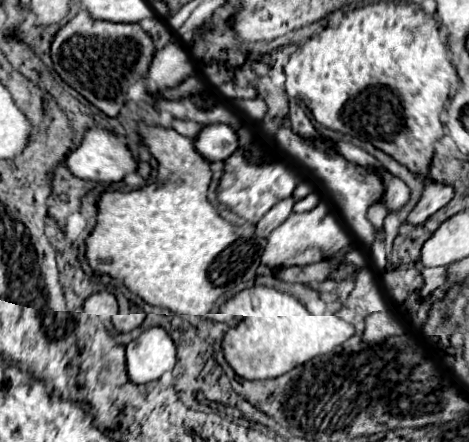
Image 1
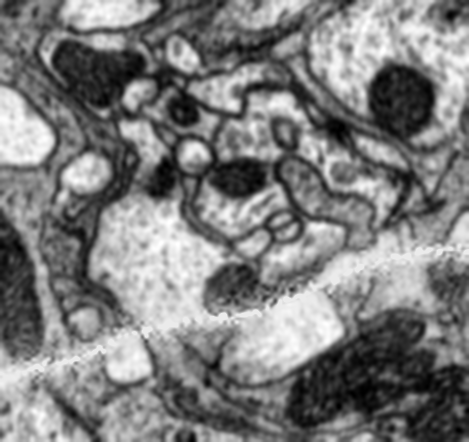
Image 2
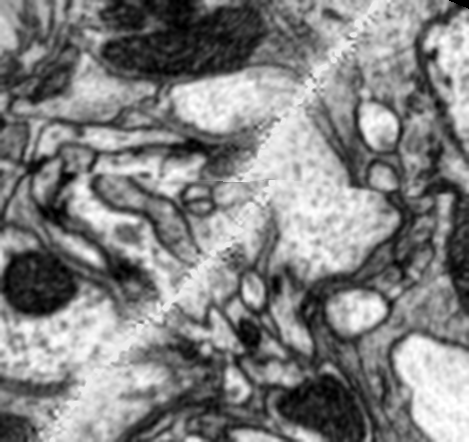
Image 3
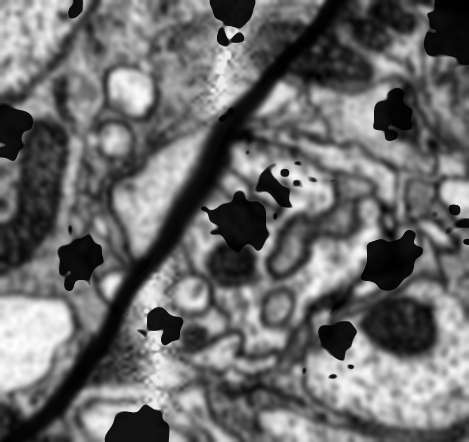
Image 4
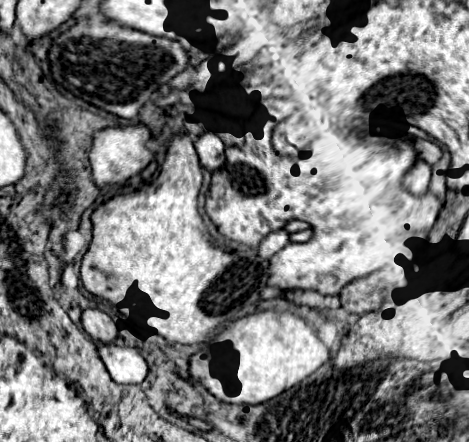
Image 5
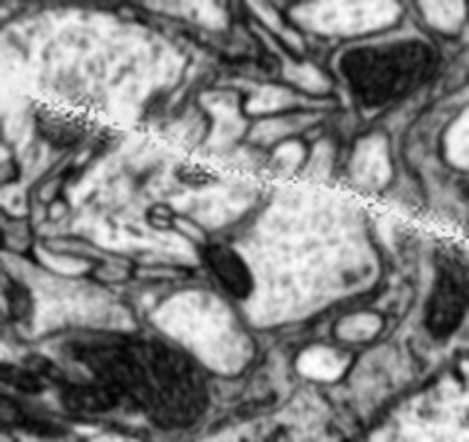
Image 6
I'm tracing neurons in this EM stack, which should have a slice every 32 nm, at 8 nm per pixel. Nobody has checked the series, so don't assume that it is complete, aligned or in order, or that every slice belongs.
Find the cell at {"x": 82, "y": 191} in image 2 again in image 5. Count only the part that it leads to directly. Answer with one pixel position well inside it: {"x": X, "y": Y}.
{"x": 119, "y": 152}

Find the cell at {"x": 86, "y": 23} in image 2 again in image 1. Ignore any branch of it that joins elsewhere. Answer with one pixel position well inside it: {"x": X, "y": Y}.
{"x": 125, "y": 0}

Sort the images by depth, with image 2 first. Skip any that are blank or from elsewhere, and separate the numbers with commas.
2, 3, 4, 1, 6, 5

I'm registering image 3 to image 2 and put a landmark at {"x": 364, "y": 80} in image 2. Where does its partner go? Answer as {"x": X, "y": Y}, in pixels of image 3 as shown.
{"x": 66, "y": 313}

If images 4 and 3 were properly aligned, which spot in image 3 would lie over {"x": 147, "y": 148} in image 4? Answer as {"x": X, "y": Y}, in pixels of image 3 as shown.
{"x": 356, "y": 167}

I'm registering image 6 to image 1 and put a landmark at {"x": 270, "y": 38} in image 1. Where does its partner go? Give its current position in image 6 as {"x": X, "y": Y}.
{"x": 206, "y": 30}

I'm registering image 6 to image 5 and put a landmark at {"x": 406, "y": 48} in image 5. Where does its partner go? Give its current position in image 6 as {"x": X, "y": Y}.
{"x": 77, "y": 64}

